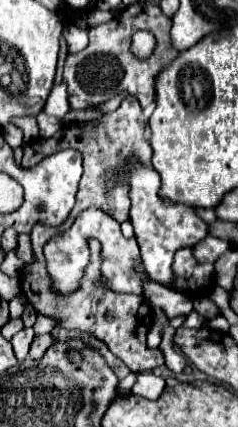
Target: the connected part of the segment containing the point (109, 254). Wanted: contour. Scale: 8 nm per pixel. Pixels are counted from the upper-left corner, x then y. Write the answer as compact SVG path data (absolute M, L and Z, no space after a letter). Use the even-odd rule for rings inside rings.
M97 208L85 210L81 216L77 216L77 220L68 230L51 238L45 244L43 252L45 252L45 260L47 260L47 272L51 278L51 290L57 294L63 294L63 296L77 290L77 286L83 278L84 269L90 261L87 242L89 238L96 238L103 244L103 276L107 280L107 288L113 292L121 292L121 294L143 296L145 276L135 268L135 264L141 262L141 254L139 254L135 238L125 238L121 234L119 222L115 222L113 218L109 218L105 212L101 212ZM73 262L75 262L76 268L73 268Z

